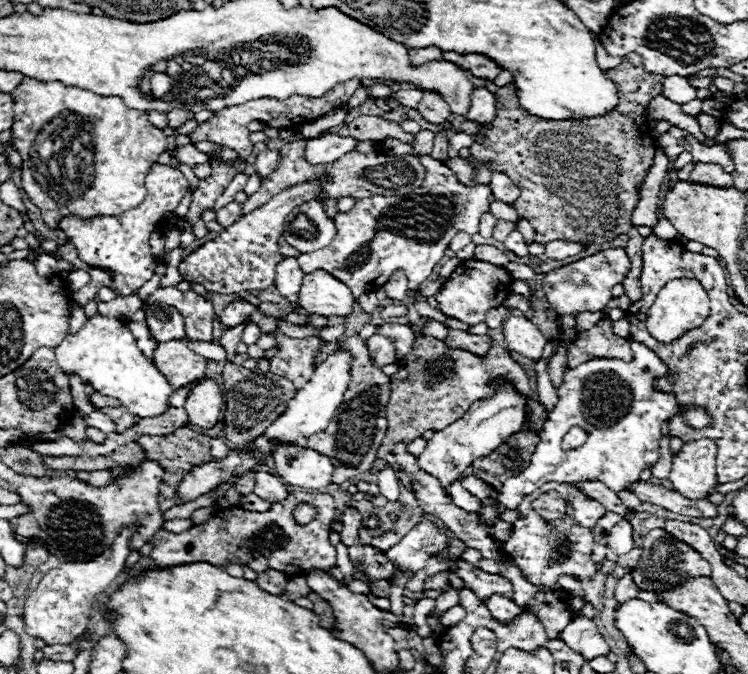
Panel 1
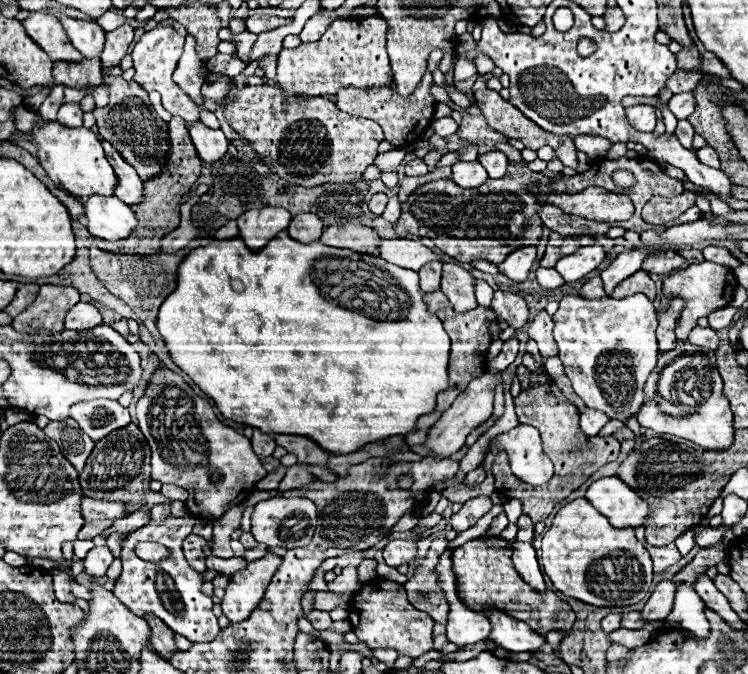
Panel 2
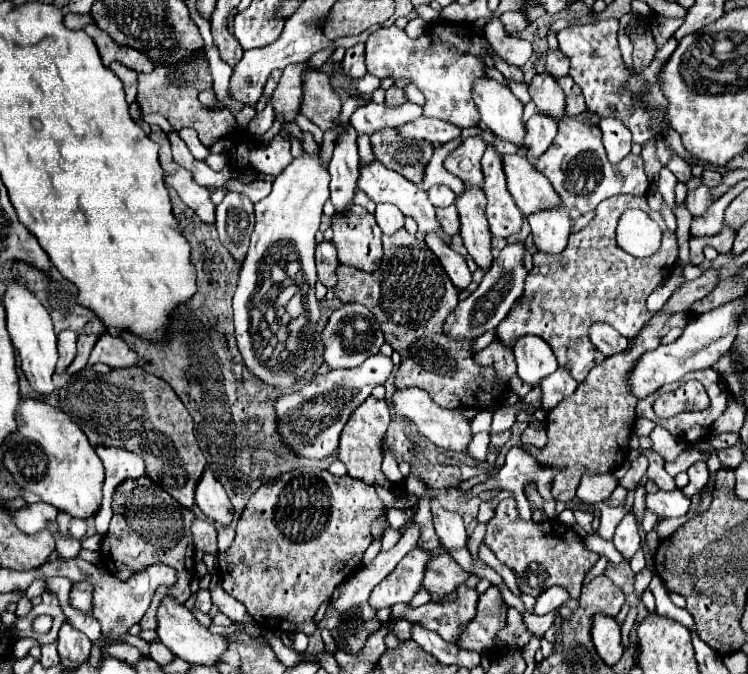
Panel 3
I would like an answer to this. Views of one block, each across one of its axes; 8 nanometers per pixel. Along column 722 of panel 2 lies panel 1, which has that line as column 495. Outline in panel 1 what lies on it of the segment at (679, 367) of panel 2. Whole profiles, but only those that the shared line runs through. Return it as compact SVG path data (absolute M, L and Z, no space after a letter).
M504 382L504 388L496 396L476 402L464 414L464 418L456 420L444 430L434 432L434 438L426 442L424 452L416 456L416 462L422 470L438 478L442 486L448 488L448 484L458 480L476 458L494 452L510 434L520 432L522 426L524 426L524 398L510 384Z

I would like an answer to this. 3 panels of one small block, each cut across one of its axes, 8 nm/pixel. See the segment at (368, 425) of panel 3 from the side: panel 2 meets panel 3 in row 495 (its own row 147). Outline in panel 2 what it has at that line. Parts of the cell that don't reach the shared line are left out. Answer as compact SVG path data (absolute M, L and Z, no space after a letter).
M426 70L418 88L406 98L400 96L394 88L388 88L388 86L382 86L382 88L354 88L354 86L348 86L348 88L342 88L342 90L336 92L336 106L342 112L348 112L348 114L354 114L354 116L360 116L360 118L370 118L370 120L378 122L384 130L384 140L392 142L394 148L402 148L402 146L408 146L408 144L420 140L424 130L428 128L430 120L432 120L432 114L434 114L438 102L430 94L430 84L432 84L432 74L430 74L430 70Z

